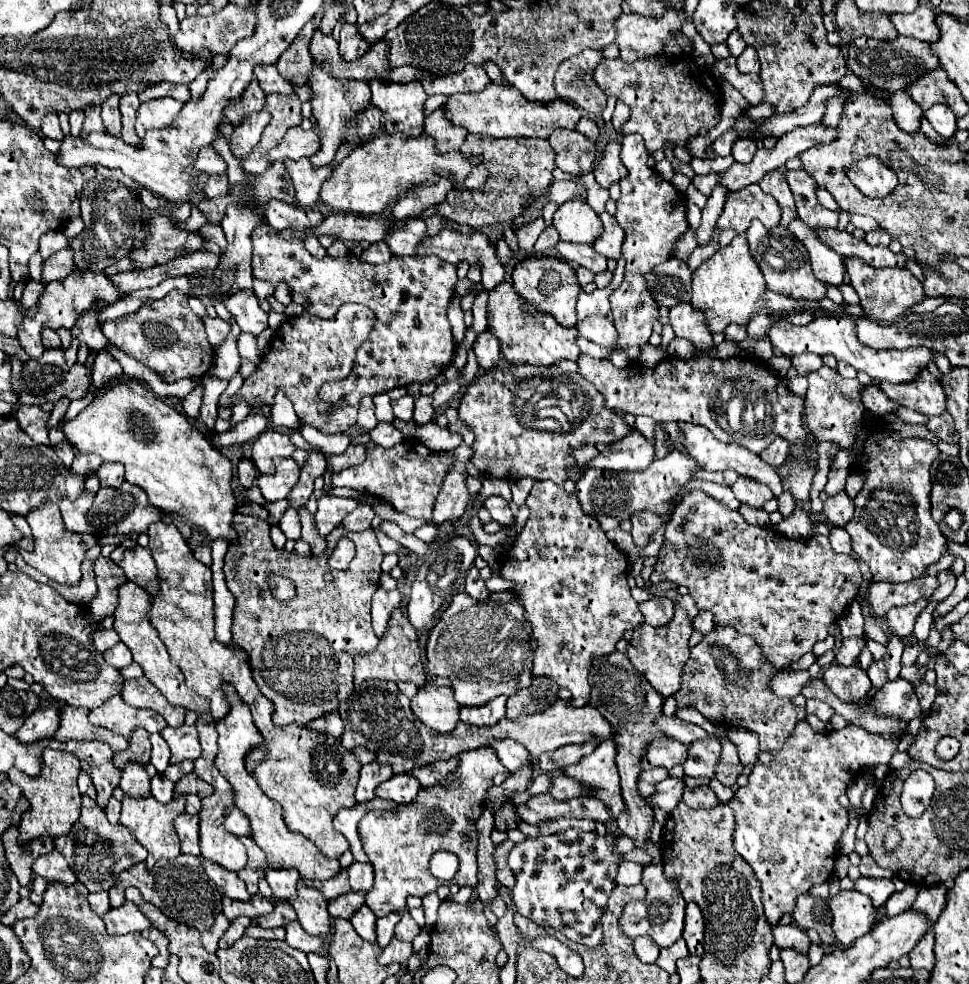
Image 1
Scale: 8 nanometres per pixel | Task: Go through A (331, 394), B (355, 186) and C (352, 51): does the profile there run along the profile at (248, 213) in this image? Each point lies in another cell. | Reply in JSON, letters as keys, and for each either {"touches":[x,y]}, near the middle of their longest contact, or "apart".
{"A":{"touches":[252,247]},"B":"apart","C":"apart"}

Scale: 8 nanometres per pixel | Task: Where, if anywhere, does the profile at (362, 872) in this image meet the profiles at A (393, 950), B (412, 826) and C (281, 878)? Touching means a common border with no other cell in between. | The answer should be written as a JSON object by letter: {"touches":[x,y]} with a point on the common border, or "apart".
{"A":"apart","B":{"touches":[373,877]},"C":"apart"}

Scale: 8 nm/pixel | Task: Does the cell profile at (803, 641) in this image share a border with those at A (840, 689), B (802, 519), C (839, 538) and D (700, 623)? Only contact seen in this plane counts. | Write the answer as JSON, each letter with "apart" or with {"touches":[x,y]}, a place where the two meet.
{"A":"apart","B":{"touches":[789,537]},"C":{"touches":[836,552]},"D":{"touches":[711,614]}}

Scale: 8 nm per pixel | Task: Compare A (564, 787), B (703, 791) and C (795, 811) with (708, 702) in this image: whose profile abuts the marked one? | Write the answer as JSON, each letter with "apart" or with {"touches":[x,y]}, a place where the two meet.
{"A":"apart","B":"apart","C":{"touches":[785,741]}}

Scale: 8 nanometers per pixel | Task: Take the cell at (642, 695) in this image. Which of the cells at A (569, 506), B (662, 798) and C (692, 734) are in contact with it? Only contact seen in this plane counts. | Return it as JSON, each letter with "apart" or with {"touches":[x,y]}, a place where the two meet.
{"A":{"touches":[589,671]},"B":{"touches":[646,804]},"C":{"touches":[656,726]}}

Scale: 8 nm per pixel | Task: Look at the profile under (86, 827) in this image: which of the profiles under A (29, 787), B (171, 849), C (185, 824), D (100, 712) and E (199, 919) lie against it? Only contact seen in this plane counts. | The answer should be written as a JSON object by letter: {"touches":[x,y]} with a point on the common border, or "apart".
{"A":{"touches":[75,821]},"B":{"touches":[135,838]},"C":"apart","D":"apart","E":{"touches":[122,872]}}

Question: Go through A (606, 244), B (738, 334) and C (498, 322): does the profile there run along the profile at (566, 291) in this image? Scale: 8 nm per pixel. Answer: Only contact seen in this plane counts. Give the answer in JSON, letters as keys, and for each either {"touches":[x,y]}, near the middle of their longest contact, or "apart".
{"A":"apart","B":"apart","C":{"touches":[539,310]}}

